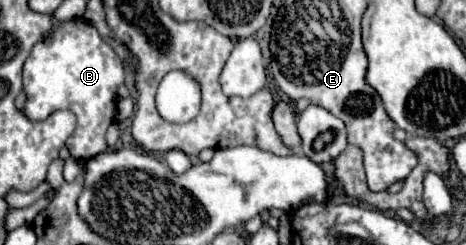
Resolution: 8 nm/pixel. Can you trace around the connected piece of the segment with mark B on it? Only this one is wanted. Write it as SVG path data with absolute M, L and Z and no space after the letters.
M82 18L62 22L32 48L24 62L24 114L30 120L38 120L38 116L50 116L56 110L74 112L78 126L66 140L66 148L72 158L90 160L108 148L104 136L114 122L116 90L124 84L124 78L122 60L94 26Z

